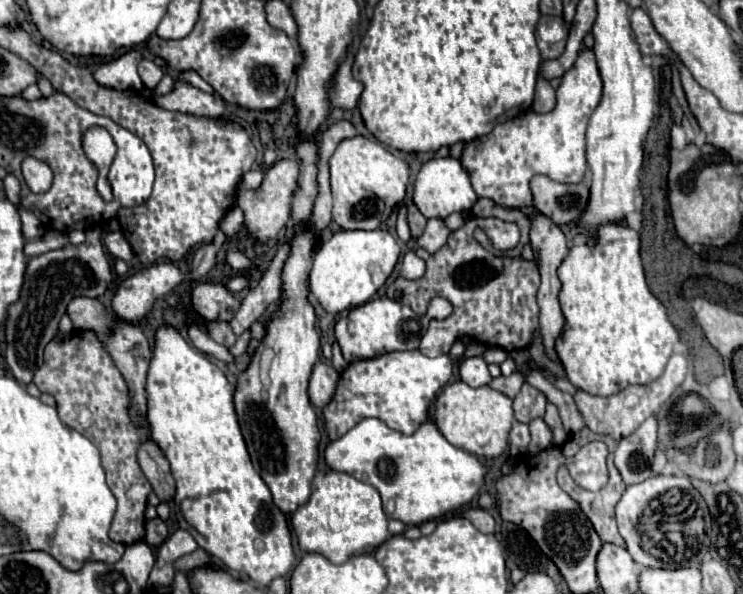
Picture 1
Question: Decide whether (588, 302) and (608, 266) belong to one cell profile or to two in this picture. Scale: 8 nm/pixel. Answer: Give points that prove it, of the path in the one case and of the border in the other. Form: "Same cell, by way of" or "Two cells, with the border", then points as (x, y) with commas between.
Same cell, by way of (596, 299), (599, 268)

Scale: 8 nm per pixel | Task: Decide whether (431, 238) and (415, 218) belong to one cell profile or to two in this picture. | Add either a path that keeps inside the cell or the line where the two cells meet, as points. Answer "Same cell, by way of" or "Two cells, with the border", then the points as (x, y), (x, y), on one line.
Two cells, with the border (414, 241), (417, 238), (419, 238), (419, 236), (421, 236), (421, 234), (423, 234), (423, 232), (425, 231), (428, 219)

